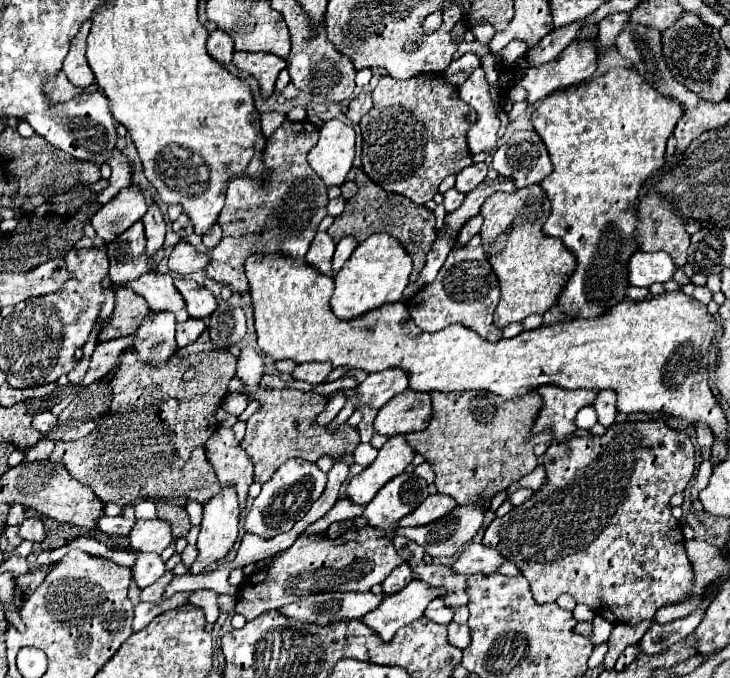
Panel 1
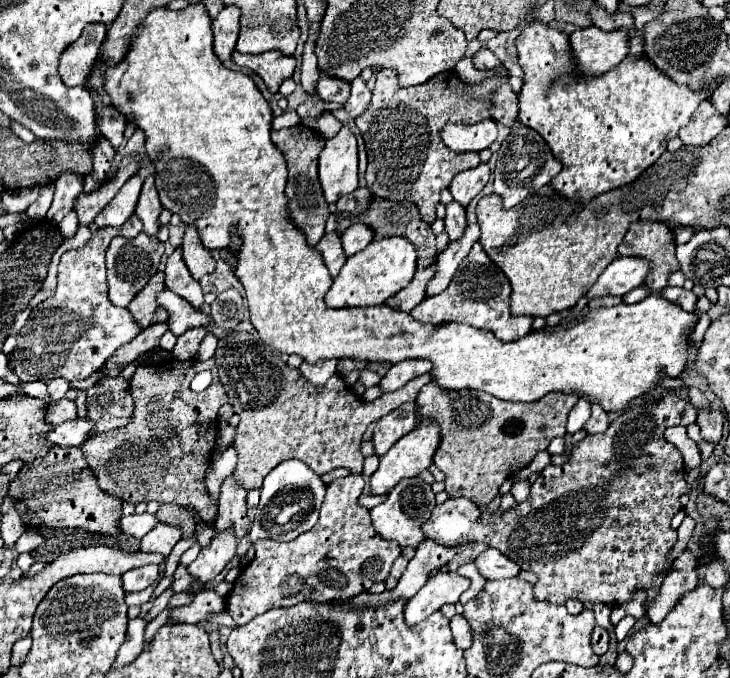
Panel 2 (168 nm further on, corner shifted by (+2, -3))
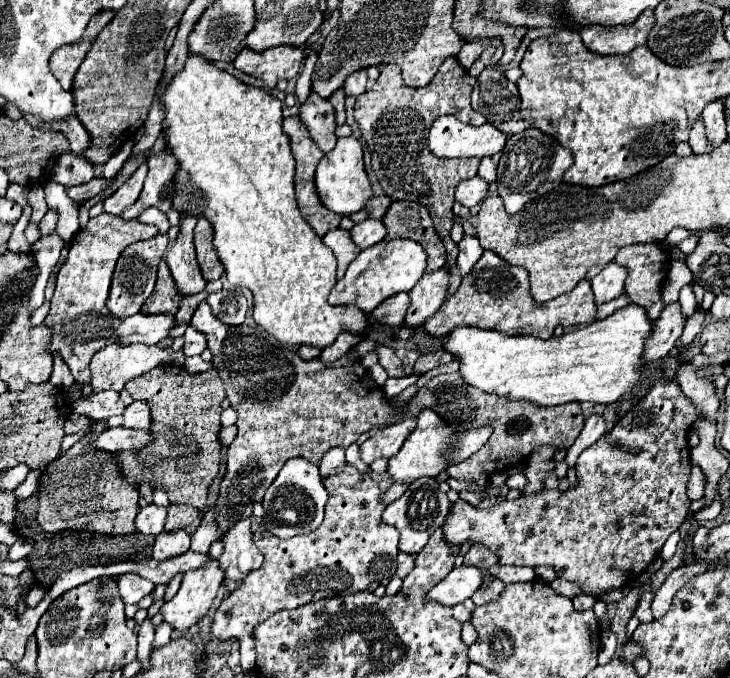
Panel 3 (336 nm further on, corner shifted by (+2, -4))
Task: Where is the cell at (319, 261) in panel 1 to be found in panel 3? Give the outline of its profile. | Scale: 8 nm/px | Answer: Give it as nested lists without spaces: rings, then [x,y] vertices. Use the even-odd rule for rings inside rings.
[[[334,229],[334,231],[328,231],[322,241],[334,251],[336,259],[338,259],[338,279],[344,277],[348,265],[356,259],[356,255],[360,253],[358,245],[352,241],[352,235],[350,231],[344,231],[344,229]]]

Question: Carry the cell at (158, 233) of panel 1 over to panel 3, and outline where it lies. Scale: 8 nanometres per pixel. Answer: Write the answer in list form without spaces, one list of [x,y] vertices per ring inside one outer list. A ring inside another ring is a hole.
[[[164,149],[156,155],[152,155],[148,161],[148,173],[144,181],[144,189],[138,197],[138,201],[124,209],[120,217],[126,219],[136,219],[144,209],[148,207],[158,207],[160,211],[172,209],[172,199],[174,199],[174,177],[178,173],[178,161],[172,155],[170,149]]]

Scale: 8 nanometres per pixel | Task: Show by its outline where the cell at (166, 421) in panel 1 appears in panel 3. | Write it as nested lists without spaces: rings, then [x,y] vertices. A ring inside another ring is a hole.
[[[164,365],[128,381],[126,391],[134,399],[144,399],[150,405],[152,433],[156,433],[156,441],[152,441],[148,449],[140,449],[140,453],[120,451],[118,463],[122,467],[122,475],[126,481],[136,485],[142,481],[152,481],[154,487],[162,485],[170,503],[188,503],[202,511],[206,507],[208,487],[220,467],[220,403],[226,397],[220,375],[216,369],[192,375],[184,367]]]

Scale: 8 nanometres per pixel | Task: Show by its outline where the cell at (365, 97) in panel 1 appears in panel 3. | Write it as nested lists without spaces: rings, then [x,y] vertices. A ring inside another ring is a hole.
[[[360,69],[360,71],[354,71],[346,81],[344,81],[344,91],[346,91],[346,97],[358,97],[366,91],[366,69]]]

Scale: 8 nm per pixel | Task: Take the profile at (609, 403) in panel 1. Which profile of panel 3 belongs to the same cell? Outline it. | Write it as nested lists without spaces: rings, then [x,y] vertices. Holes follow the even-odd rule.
[[[592,415],[592,417],[588,417],[586,423],[584,423],[582,433],[576,437],[576,441],[572,443],[572,447],[568,449],[568,455],[566,455],[566,463],[568,463],[568,467],[574,469],[574,467],[576,467],[576,459],[578,459],[578,455],[580,455],[584,449],[588,449],[590,445],[594,445],[604,433],[606,433],[606,423],[604,423],[604,419],[602,419],[600,415]]]

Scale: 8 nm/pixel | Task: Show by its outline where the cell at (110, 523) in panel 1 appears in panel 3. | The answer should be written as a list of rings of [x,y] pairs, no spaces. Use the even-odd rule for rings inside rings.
[[[154,503],[140,509],[136,517],[136,529],[144,535],[158,535],[164,531],[164,521],[166,521],[168,509],[166,507],[156,507]]]

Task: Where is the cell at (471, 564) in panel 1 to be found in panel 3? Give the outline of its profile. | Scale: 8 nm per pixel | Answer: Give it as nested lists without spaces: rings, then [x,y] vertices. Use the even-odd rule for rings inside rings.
[[[494,565],[490,567],[490,573],[496,575],[500,581],[504,581],[506,585],[508,583],[528,583],[528,581],[534,581],[536,579],[536,573],[534,573],[534,567],[516,567],[516,565]]]

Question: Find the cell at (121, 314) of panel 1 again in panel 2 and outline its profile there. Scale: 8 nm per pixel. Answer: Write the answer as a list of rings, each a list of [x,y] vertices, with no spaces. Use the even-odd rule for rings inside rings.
[[[156,272],[150,282],[134,296],[134,300],[126,306],[128,312],[136,318],[140,328],[148,328],[158,322],[166,322],[166,312],[162,308],[156,308],[156,292],[164,288],[164,274]]]

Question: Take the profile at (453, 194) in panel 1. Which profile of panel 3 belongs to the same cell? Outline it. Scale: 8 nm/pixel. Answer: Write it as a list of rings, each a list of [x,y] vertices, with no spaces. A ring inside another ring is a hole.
[[[468,235],[462,237],[462,241],[458,243],[458,247],[460,247],[460,253],[458,253],[458,271],[460,271],[460,277],[464,279],[472,271],[474,263],[482,257],[484,249],[480,247],[480,243],[478,243],[476,237],[468,237]]]

